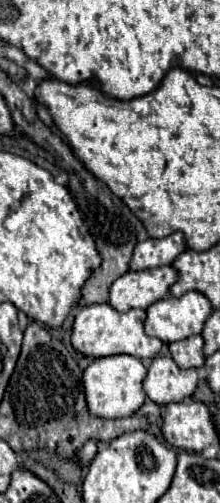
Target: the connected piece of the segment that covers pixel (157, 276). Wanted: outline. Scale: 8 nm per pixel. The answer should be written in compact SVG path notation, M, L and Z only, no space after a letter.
M173 267L127 271L123 277L115 281L115 285L111 285L109 305L121 313L137 307L147 309L155 301L167 297L171 285L177 279L179 273Z

